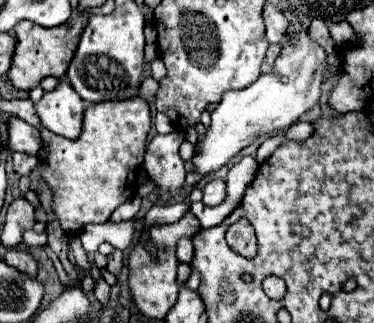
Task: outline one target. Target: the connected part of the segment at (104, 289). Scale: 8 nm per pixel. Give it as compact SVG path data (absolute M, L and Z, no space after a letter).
M100 278L100 280L96 282L94 296L96 296L96 300L98 300L102 306L108 306L108 300L110 300L110 286L104 282L104 278Z

